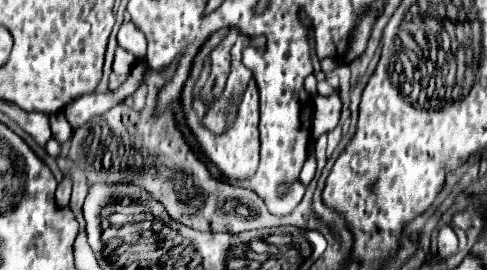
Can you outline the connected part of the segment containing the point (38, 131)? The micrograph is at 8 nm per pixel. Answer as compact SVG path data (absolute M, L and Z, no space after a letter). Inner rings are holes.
M17 108L17 124L19 124L27 134L31 134L41 146L45 146L45 142L47 142L49 136L51 136L49 116L41 114L41 112L25 112L25 110Z

